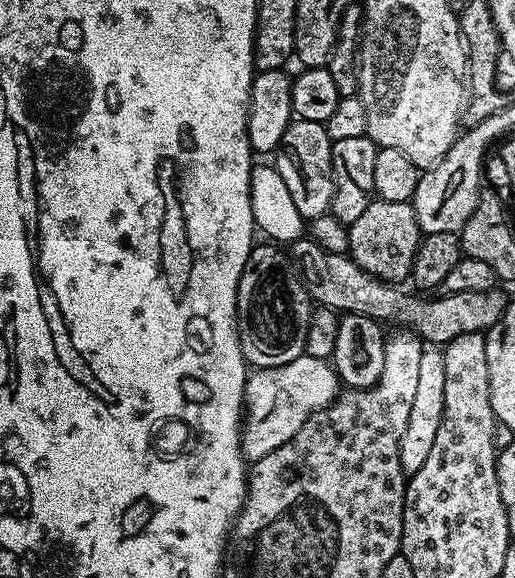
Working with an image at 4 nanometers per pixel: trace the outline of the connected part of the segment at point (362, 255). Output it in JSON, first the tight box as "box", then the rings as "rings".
{"box":[348,198,424,284],"rings":[[[383,198],[371,200],[368,208],[364,208],[363,214],[356,221],[349,223],[348,229],[349,257],[353,258],[354,263],[360,268],[364,268],[364,272],[391,284],[402,284],[402,281],[410,278],[418,244],[424,237],[410,202]]]}

